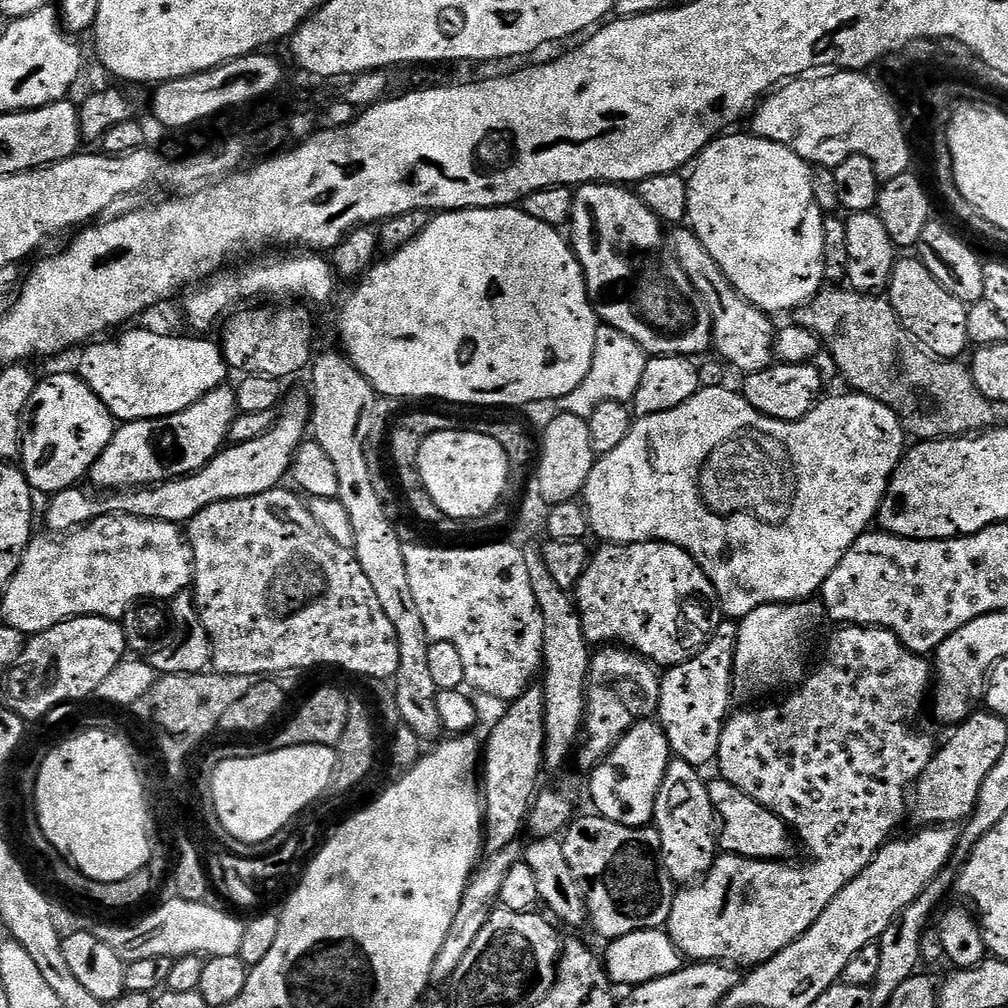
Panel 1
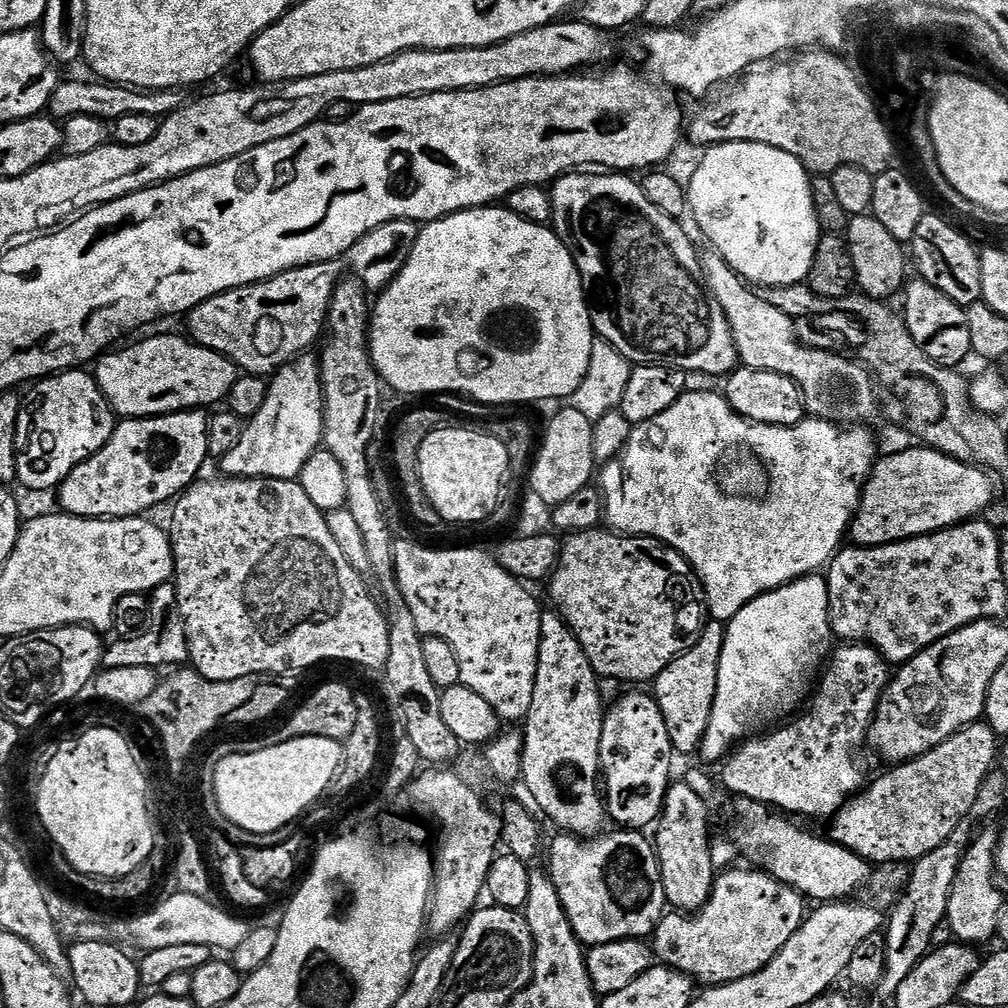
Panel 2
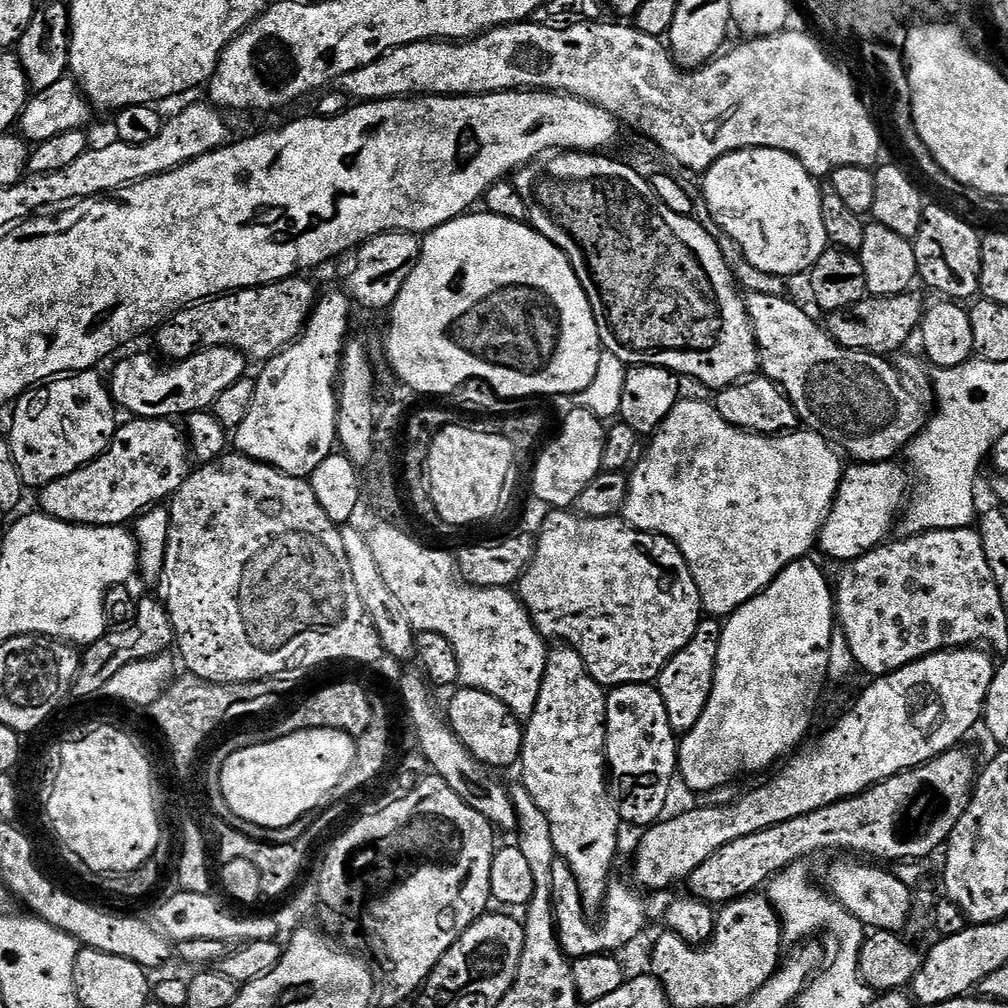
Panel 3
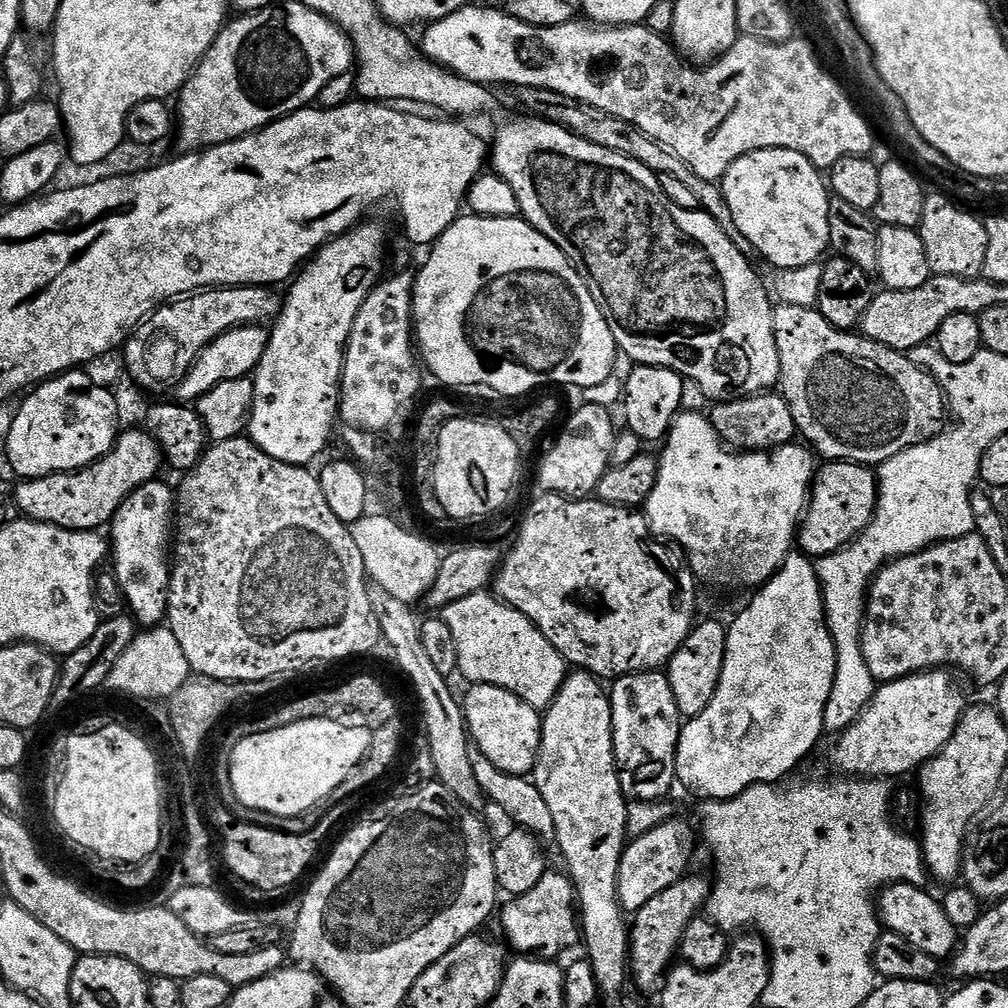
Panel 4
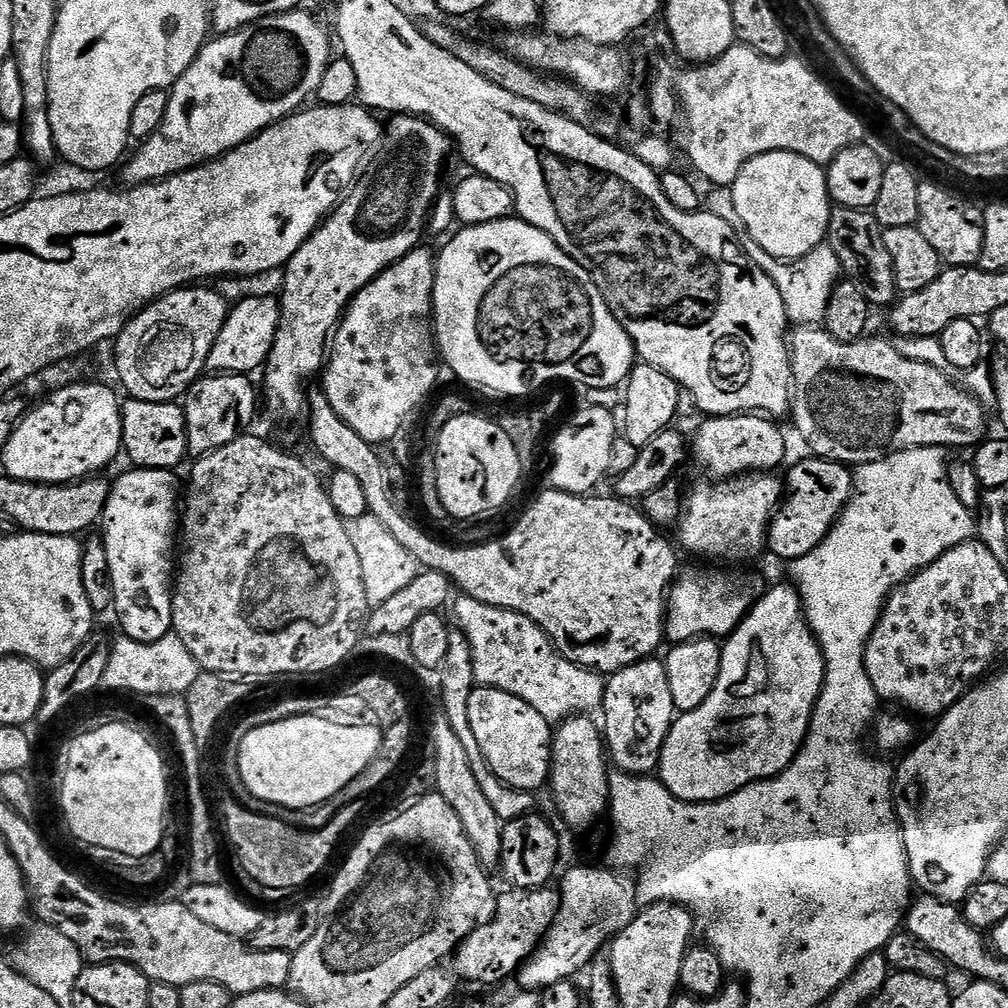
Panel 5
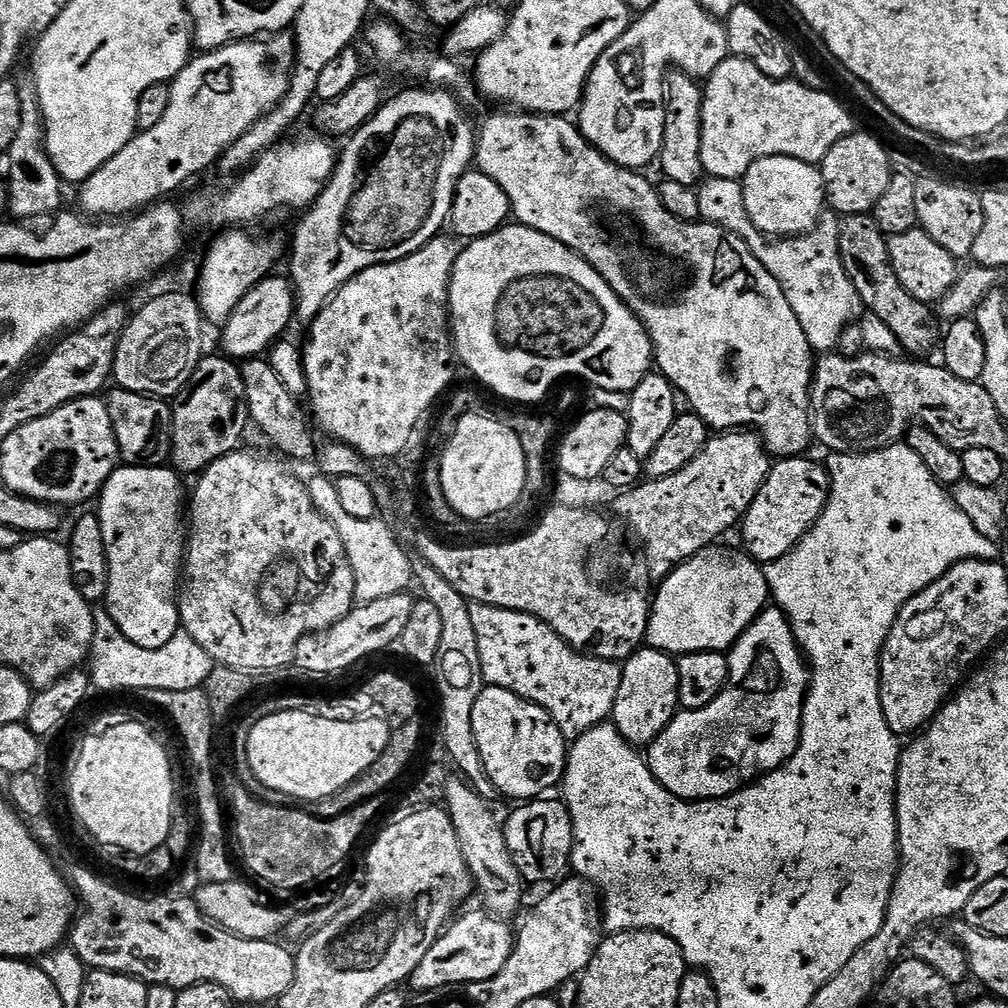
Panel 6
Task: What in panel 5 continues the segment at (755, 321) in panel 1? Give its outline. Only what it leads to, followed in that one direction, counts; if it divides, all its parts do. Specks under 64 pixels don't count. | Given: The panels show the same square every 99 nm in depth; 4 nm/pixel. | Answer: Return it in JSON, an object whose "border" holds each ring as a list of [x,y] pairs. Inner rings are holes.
{"border":[[[800,326],[791,333],[790,336],[790,355],[792,358],[792,403],[790,405],[790,420],[796,423],[796,428],[800,431],[800,436],[804,439],[804,444],[809,448],[813,457],[822,460],[835,460],[836,463],[845,466],[859,466],[878,462],[886,459],[897,450],[905,448],[968,448],[972,450],[985,439],[984,433],[984,412],[976,405],[977,397],[969,394],[963,387],[959,388],[956,384],[948,381],[947,371],[930,366],[922,360],[907,360],[902,358],[902,354],[897,350],[895,343],[887,344],[884,340],[868,340],[861,338],[852,344],[838,342],[825,330],[816,326]]]}

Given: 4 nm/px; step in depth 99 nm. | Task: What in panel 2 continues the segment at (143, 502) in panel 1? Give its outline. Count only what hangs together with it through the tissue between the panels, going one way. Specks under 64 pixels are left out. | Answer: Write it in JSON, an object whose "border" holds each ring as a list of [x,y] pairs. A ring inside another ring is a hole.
{"border":[[[301,354],[283,368],[276,369],[268,380],[268,393],[266,402],[262,402],[262,410],[258,410],[258,414],[254,414],[252,419],[245,423],[238,446],[234,446],[230,454],[218,461],[218,468],[221,468],[224,476],[262,476],[270,480],[296,480],[302,466],[310,462],[315,452],[321,451],[323,442],[324,391],[320,385],[320,365],[315,355]]]}

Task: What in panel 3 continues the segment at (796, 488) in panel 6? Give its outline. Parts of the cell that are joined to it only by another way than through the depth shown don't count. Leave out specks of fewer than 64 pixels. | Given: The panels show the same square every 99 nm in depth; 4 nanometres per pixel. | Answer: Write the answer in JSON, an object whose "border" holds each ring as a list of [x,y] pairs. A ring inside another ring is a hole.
{"border":[[[856,462],[845,467],[840,489],[836,492],[836,501],[828,511],[828,517],[820,531],[819,551],[824,551],[832,560],[851,562],[885,543],[889,539],[888,531],[892,528],[892,519],[901,515],[910,496],[909,473],[905,472],[896,462]]]}

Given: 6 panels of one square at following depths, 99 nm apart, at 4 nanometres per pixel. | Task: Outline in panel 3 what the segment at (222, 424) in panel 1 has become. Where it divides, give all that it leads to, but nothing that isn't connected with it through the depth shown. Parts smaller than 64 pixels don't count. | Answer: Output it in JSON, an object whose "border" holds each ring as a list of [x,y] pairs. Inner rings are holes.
{"border":[[[129,419],[129,424],[121,423],[112,436],[108,449],[96,460],[83,464],[78,470],[43,485],[39,489],[39,511],[46,516],[53,516],[67,524],[89,524],[95,528],[124,526],[135,521],[141,512],[167,501],[182,486],[187,478],[190,465],[190,449],[179,423],[171,419],[141,420]]]}

